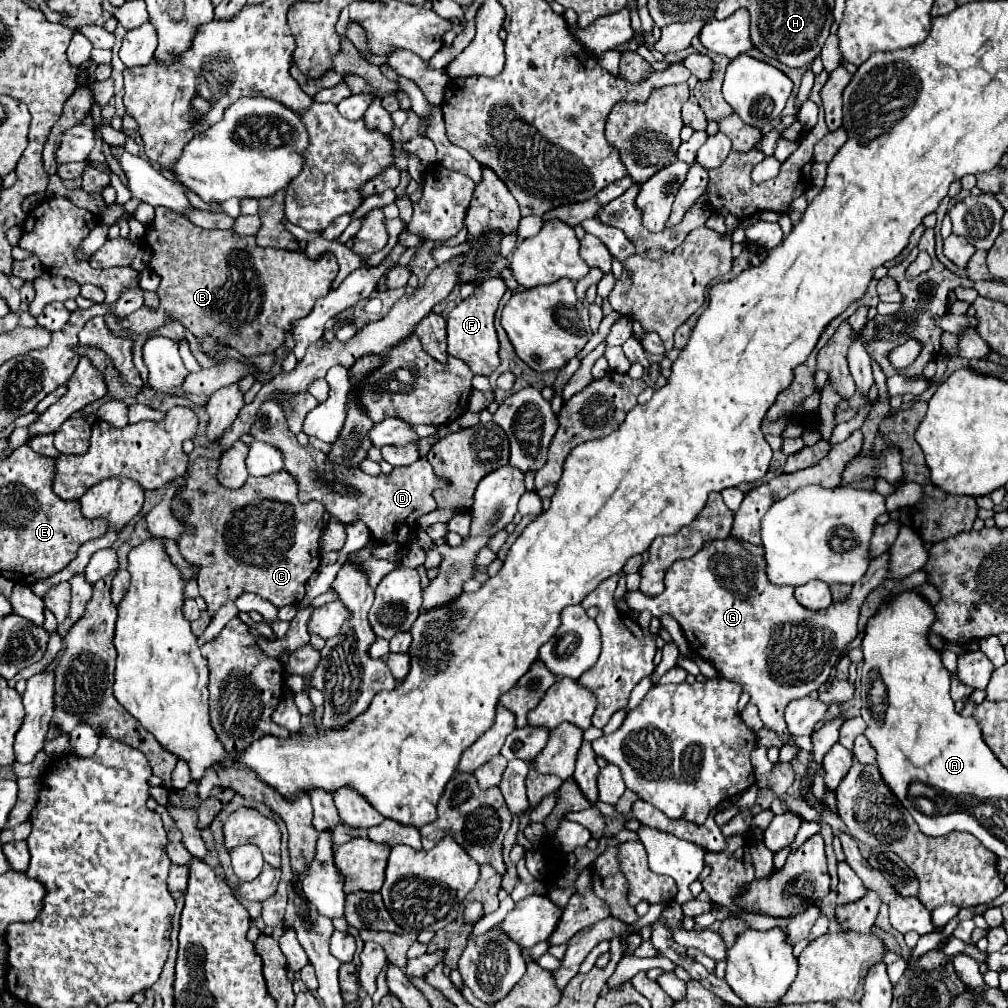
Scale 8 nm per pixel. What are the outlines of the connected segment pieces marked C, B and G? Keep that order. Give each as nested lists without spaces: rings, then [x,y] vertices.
[[[195,459],[187,485],[179,491],[179,495],[191,505],[187,525],[195,527],[193,533],[187,533],[179,539],[179,551],[187,563],[201,565],[199,595],[205,599],[209,615],[215,617],[215,613],[227,601],[237,601],[237,597],[243,593],[257,593],[271,601],[277,609],[285,605],[297,605],[305,595],[305,581],[321,565],[319,539],[325,527],[321,521],[325,507],[315,499],[307,503],[299,501],[299,485],[287,471],[279,471],[267,477],[249,477],[247,483],[239,489],[223,487],[217,481],[217,471],[219,459]]]
[[[155,207],[155,221],[147,227],[145,245],[153,249],[153,259],[149,267],[159,273],[159,311],[149,311],[141,307],[139,311],[125,317],[127,329],[131,331],[151,331],[163,325],[163,319],[179,319],[195,337],[199,335],[219,335],[229,347],[237,349],[241,355],[259,357],[273,353],[283,345],[285,333],[289,331],[295,319],[301,319],[311,313],[315,301],[331,291],[331,283],[337,277],[339,265],[333,253],[323,253],[317,259],[309,259],[305,251],[283,251],[273,247],[259,247],[255,237],[237,237],[233,231],[219,229],[201,229],[193,225],[187,217],[167,209]]]
[[[723,539],[723,541],[711,541],[711,543],[707,543],[701,551],[697,551],[693,557],[681,559],[681,561],[673,563],[673,565],[669,567],[669,583],[667,583],[667,587],[665,587],[665,591],[663,591],[661,595],[657,595],[657,597],[647,597],[647,595],[643,595],[641,591],[629,591],[629,593],[625,595],[625,603],[627,603],[629,609],[639,611],[639,613],[641,613],[641,611],[649,611],[653,617],[661,617],[661,615],[665,615],[665,613],[673,615],[673,617],[679,621],[679,625],[681,625],[681,629],[683,629],[683,633],[685,633],[685,637],[687,637],[687,641],[691,643],[691,651],[693,651],[695,655],[699,655],[701,659],[711,661],[711,665],[713,665],[725,679],[735,681],[735,683],[741,683],[743,691],[749,693],[751,703],[757,705],[759,717],[761,717],[761,721],[763,721],[763,727],[775,731],[775,733],[781,737],[783,745],[793,745],[793,747],[797,747],[797,745],[793,743],[793,735],[787,731],[787,723],[785,723],[785,707],[787,707],[787,703],[791,703],[791,701],[795,701],[795,699],[801,699],[801,697],[807,697],[811,691],[817,691],[819,685],[827,681],[827,677],[829,677],[833,665],[837,663],[837,659],[839,659],[843,647],[845,647],[847,643],[851,643],[851,641],[857,637],[857,633],[859,633],[859,631],[857,631],[857,617],[859,617],[859,607],[861,607],[863,599],[865,599],[877,585],[883,583],[883,579],[887,577],[887,573],[889,573],[889,551],[883,553],[883,555],[879,555],[877,559],[873,559],[873,563],[871,563],[867,575],[865,575],[859,583],[853,585],[851,599],[847,599],[847,603],[833,603],[831,607],[827,607],[827,609],[823,609],[823,611],[807,611],[807,609],[805,609],[803,605],[799,605],[799,601],[793,597],[793,587],[779,587],[779,585],[773,585],[773,583],[769,581],[765,559],[749,555],[735,539]]]

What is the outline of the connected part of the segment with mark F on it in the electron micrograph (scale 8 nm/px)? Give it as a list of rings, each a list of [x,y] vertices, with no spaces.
[[[501,277],[489,279],[485,283],[481,283],[471,297],[463,299],[461,303],[457,303],[449,317],[447,317],[447,333],[449,333],[449,347],[447,353],[453,357],[463,359],[473,373],[481,373],[481,375],[489,375],[497,365],[499,365],[499,357],[497,357],[497,349],[499,349],[499,341],[497,341],[497,333],[493,327],[493,317],[497,311],[497,305],[503,297],[503,293],[507,291],[507,285]]]

